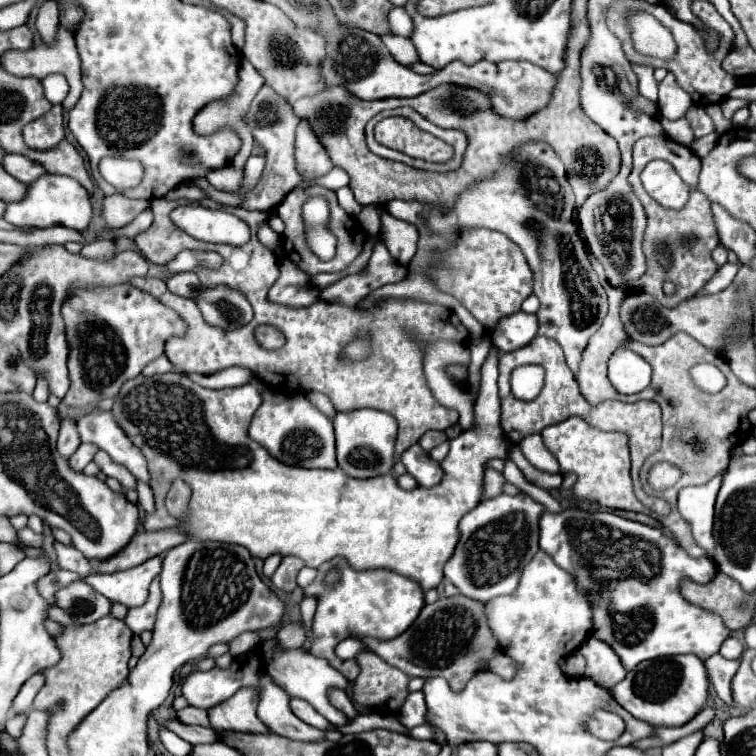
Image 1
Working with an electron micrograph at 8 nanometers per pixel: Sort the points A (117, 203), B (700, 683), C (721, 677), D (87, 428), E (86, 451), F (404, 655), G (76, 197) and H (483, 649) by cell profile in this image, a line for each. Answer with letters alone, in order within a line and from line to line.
A
B
C
D
E
F H
G

